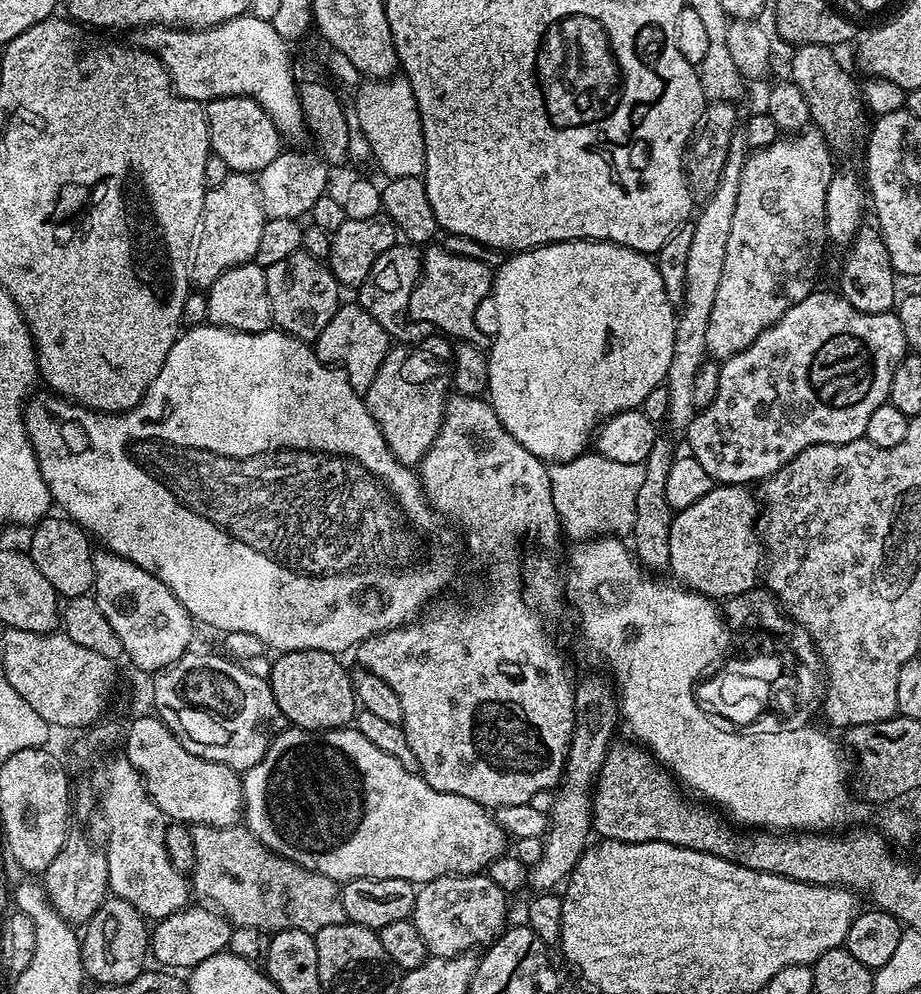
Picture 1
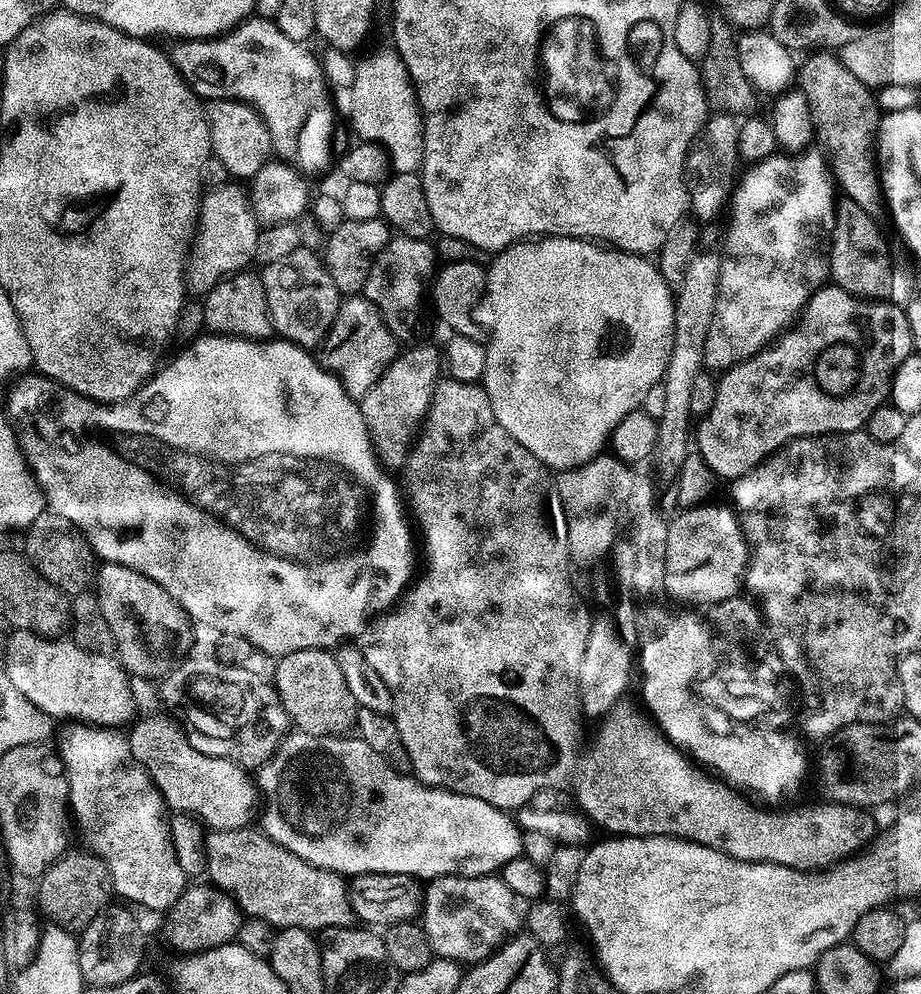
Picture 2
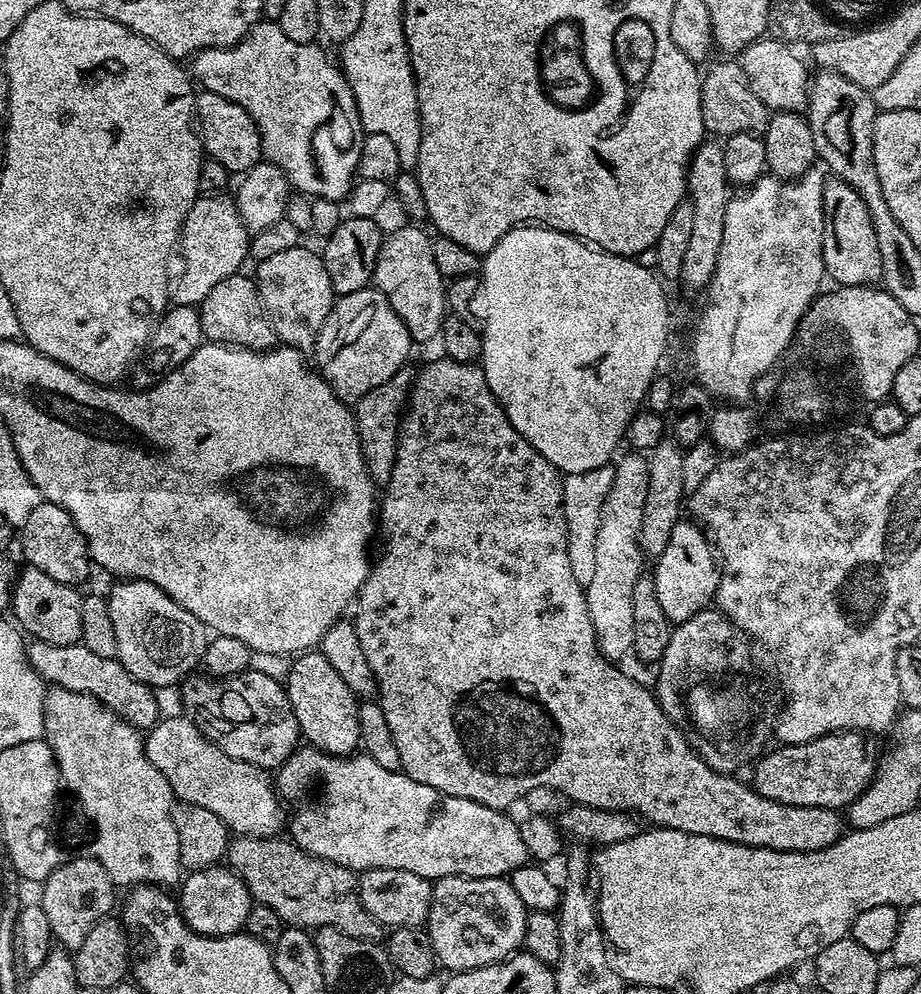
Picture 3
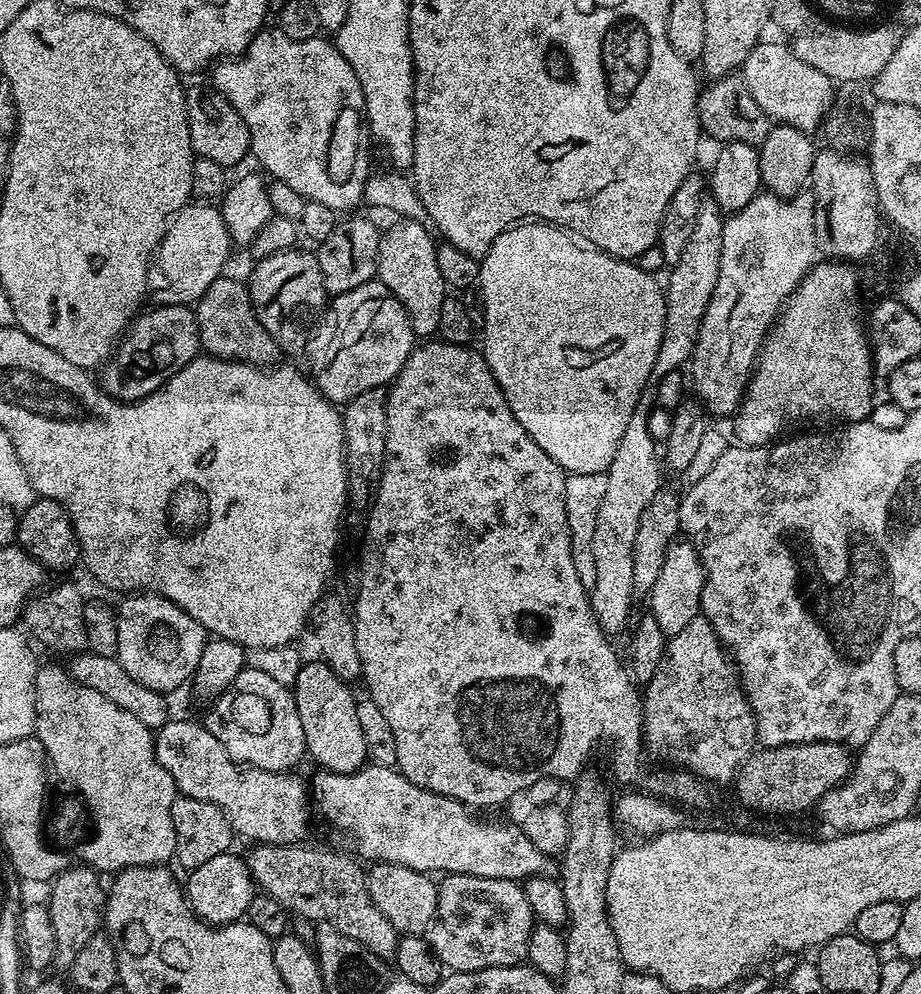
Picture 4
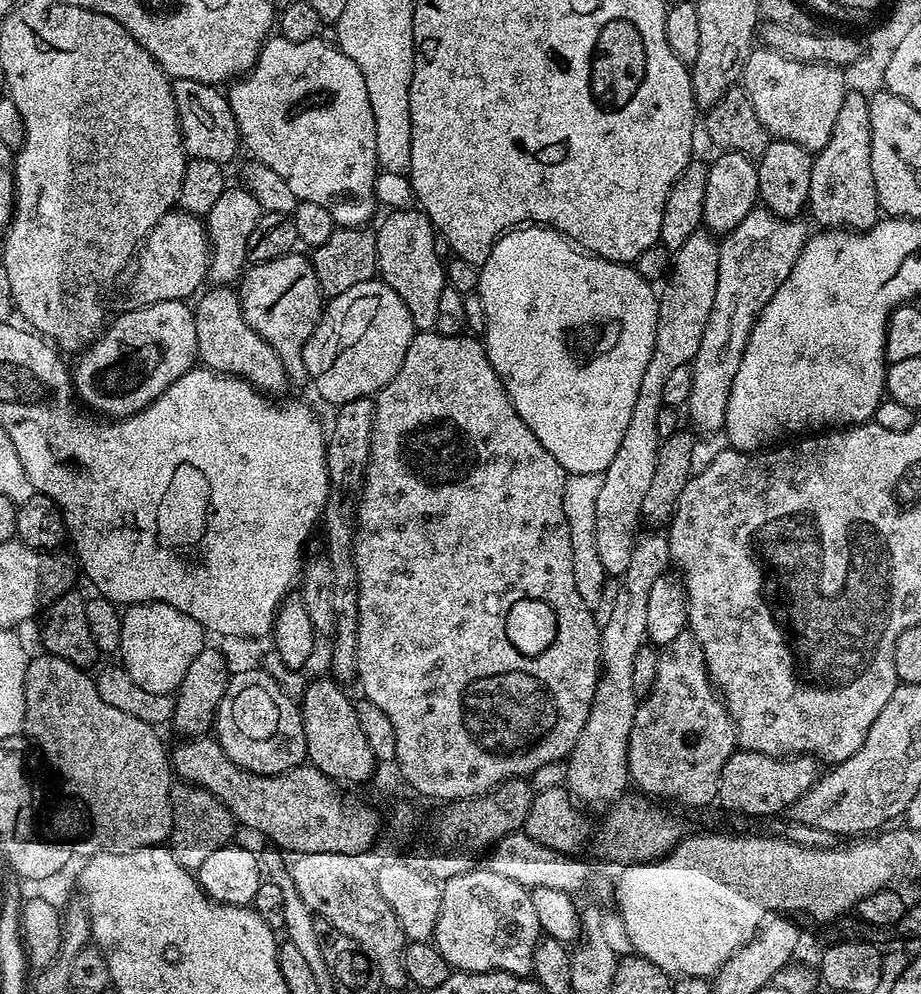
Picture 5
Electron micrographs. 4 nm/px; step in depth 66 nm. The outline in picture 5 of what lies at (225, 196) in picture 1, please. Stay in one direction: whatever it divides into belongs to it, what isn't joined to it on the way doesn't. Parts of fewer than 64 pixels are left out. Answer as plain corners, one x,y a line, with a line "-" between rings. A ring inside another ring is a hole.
183,210
167,212
152,227
152,233
135,257
136,273
132,276
128,292
136,299
133,301
141,305
171,300
187,301
188,296
195,297
205,287
209,263
210,241
205,221

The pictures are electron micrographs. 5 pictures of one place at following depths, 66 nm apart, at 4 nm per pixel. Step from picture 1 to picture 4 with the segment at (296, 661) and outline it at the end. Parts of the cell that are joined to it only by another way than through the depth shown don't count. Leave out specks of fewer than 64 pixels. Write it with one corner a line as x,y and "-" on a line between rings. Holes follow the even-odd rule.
320,658
304,662
298,670
294,695
298,718
302,718
304,746
309,757
320,763
319,767
334,774
350,774
365,767
368,760
366,737
358,723
357,697
352,696
349,685

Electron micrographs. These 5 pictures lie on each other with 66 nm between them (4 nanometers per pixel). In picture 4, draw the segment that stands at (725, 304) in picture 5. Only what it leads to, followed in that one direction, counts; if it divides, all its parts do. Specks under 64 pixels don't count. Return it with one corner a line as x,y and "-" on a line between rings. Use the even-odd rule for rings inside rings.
761,190
750,202
746,202
746,206
742,206
742,210
731,213
725,219
718,286
714,286
710,306
706,306
706,314
696,339
696,349
692,351
690,361
690,369
696,375
699,403
704,405
709,417
731,417
744,401
744,392
748,389
760,350
764,347
764,337
771,332
789,296
806,278
813,264
817,263
815,209
816,203
811,191
805,190
799,196
785,198

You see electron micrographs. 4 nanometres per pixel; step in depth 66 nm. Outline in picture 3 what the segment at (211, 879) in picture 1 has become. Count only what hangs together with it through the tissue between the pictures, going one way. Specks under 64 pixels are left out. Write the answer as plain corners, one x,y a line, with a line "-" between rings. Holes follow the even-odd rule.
236,836
228,845
227,867
248,887
253,901
270,906
285,925
293,928
337,928
342,934
350,934
350,938
379,941
382,925
362,906
356,889
357,873
341,864
303,852
291,839
280,839

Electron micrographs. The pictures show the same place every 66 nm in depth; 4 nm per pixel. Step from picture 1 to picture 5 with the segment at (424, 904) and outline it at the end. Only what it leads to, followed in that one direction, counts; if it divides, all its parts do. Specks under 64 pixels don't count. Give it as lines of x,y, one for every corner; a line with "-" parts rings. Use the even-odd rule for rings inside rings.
476,866
470,872
443,881
440,893
442,910
438,914
434,943
442,958
446,958
449,969
458,972
509,972
515,976
531,973
534,950
542,933
529,889
518,886
518,882
503,874
494,874
494,870
487,866

